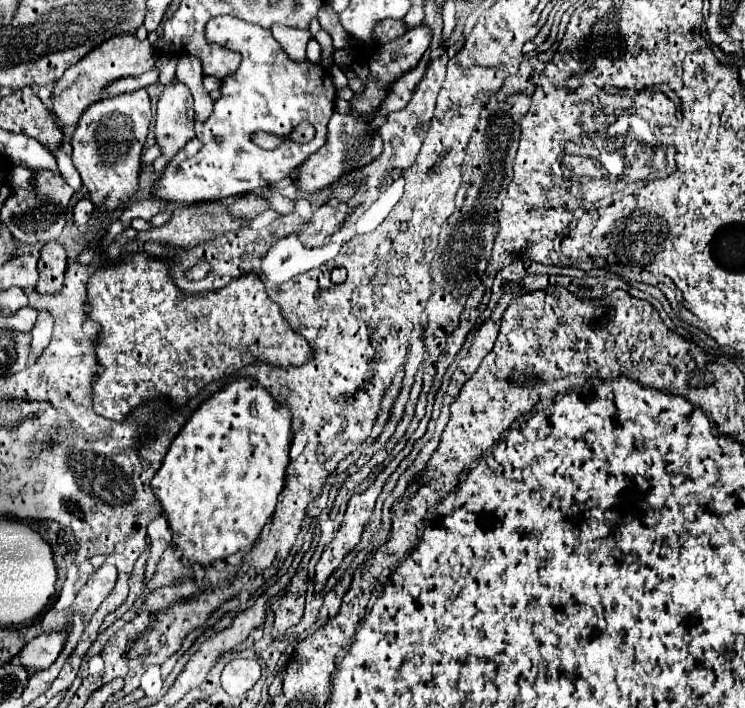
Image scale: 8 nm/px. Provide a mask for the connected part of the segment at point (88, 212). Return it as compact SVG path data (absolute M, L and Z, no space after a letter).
M89 199L78 201L76 207L74 207L74 223L76 223L76 225L84 225L84 223L88 223L93 213L94 205Z

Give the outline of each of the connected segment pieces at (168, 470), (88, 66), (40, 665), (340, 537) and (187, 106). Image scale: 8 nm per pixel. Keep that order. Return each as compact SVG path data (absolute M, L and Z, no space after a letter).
M236 379L226 389L204 401L176 435L162 469L152 479L152 491L162 505L172 531L172 543L182 549L188 567L214 565L236 551L252 549L264 525L270 521L284 487L284 471L290 463L290 411L278 405L254 379Z
M118 35L118 39L110 39L106 43L102 43L102 47L96 47L94 51L90 51L90 55L86 55L86 59L82 59L82 63L76 63L74 67L70 67L70 71L66 71L66 75L62 75L62 79L58 79L58 83L52 89L52 111L58 115L60 123L66 129L74 129L82 117L82 113L96 101L102 99L102 91L122 79L122 77L136 77L142 75L146 71L150 71L156 63L158 55L154 51L154 47L150 45L150 41L138 41L136 35Z
M62 629L62 631L42 633L42 635L34 637L32 641L28 641L24 645L24 649L20 651L20 659L22 659L22 665L26 667L26 671L36 673L36 671L50 667L58 659L58 655L68 639L68 633L70 633L68 629Z
M382 473L378 477L378 481L368 491L364 491L362 495L352 495L352 499L348 503L348 509L344 513L344 523L342 523L340 531L336 533L336 539L324 549L324 553L322 553L322 557L320 557L318 565L316 565L314 589L316 589L318 595L324 591L328 577L340 567L344 557L350 551L354 551L356 545L360 543L362 533L366 531L366 523L372 517L376 499L380 497L382 487L386 483L386 475L388 473Z
M174 81L164 87L158 105L156 105L156 143L162 147L162 155L172 159L184 145L194 137L194 107L192 107L192 93L190 89Z

